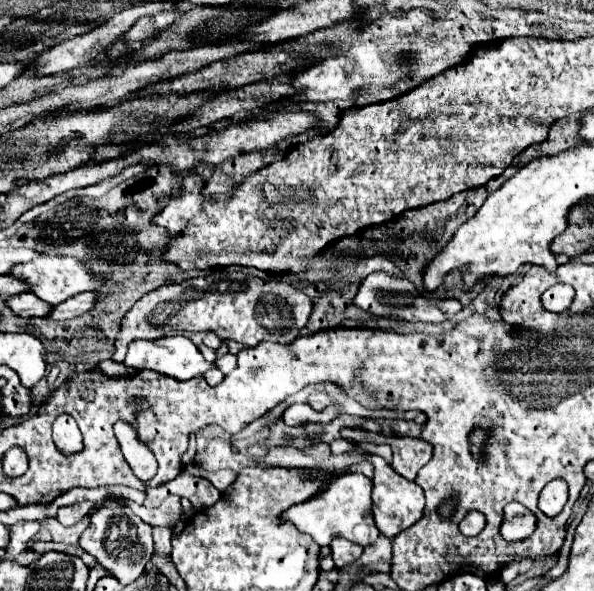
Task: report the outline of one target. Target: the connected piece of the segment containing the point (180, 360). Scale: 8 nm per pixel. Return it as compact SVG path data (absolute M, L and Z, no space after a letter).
M163 337L155 339L155 341L131 341L125 361L127 367L131 369L151 369L175 379L191 379L191 377L199 377L205 371L216 367L216 364L205 361L203 353L199 351L199 347L187 339L187 337Z

